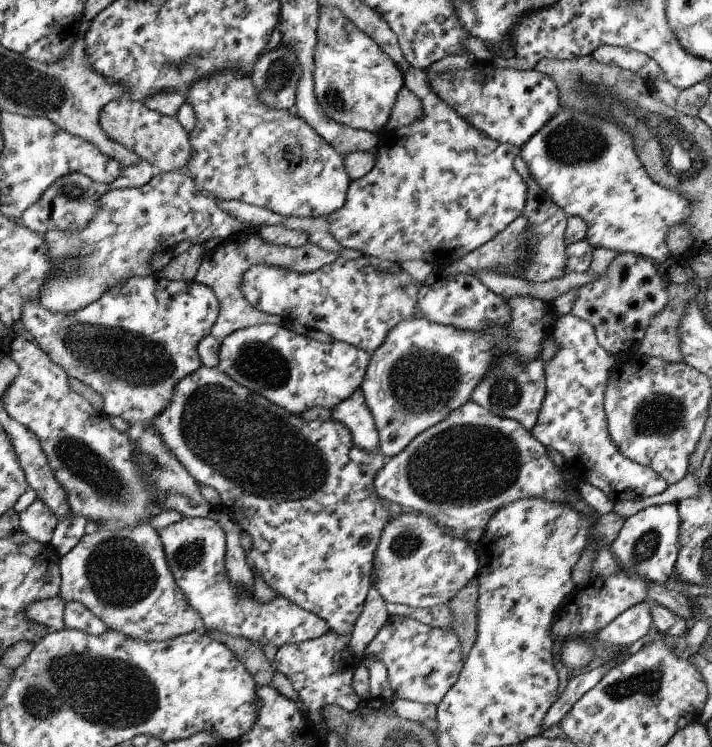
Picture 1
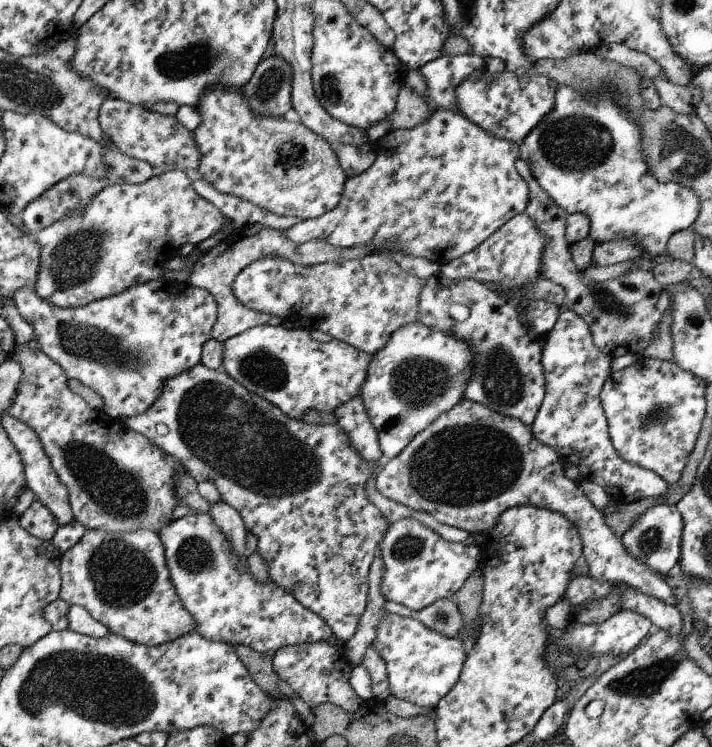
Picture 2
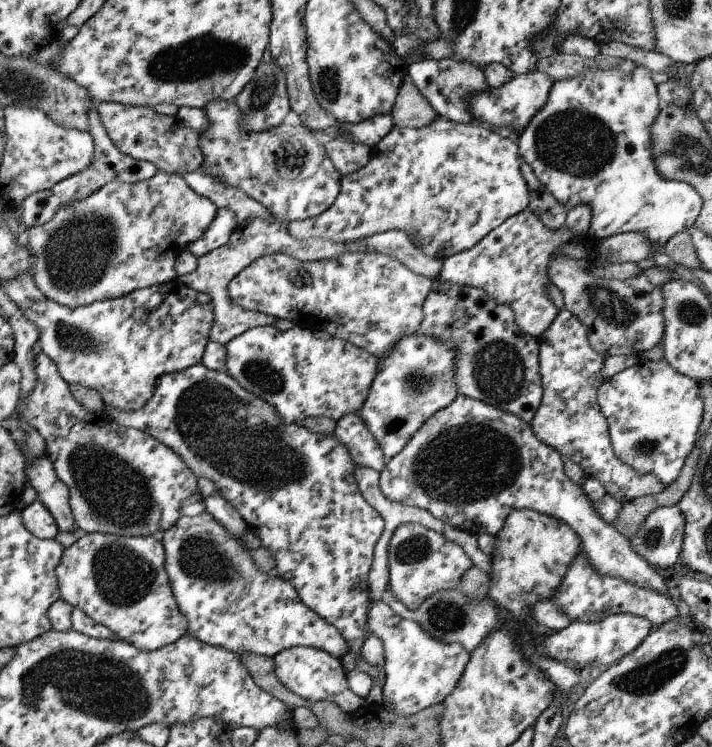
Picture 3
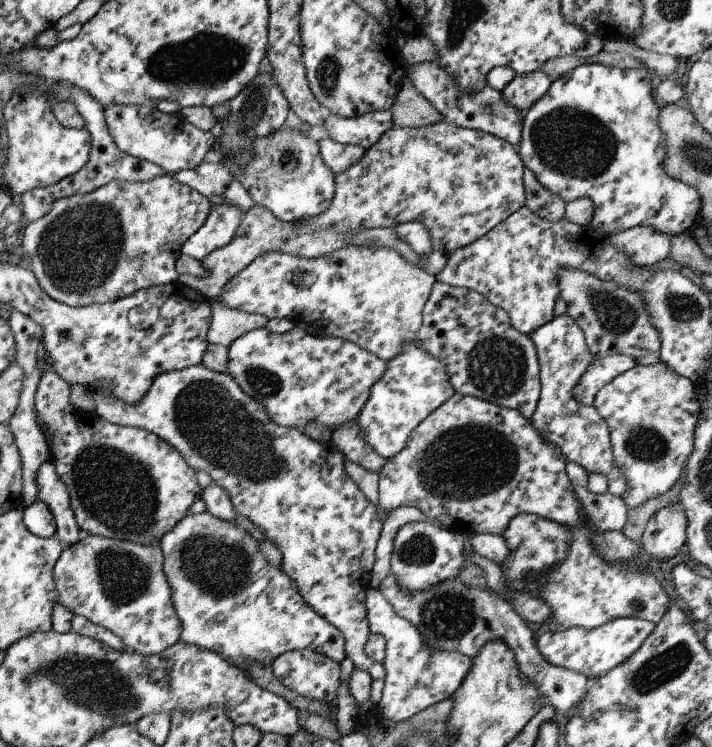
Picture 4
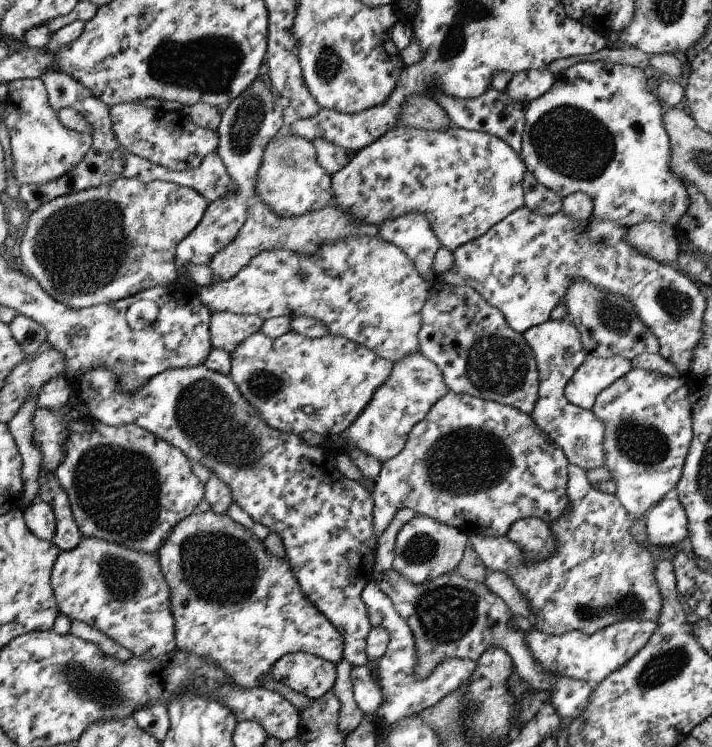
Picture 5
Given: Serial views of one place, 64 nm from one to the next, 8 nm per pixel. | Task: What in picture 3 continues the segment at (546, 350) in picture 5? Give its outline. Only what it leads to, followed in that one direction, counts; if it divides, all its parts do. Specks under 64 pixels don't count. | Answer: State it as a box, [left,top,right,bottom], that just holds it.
[530,310,665,504]

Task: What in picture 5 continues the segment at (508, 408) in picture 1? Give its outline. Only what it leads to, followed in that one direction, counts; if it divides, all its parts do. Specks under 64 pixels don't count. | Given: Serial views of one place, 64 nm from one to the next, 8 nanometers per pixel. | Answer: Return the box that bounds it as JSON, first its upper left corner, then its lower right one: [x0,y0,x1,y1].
[417,283,538,415]

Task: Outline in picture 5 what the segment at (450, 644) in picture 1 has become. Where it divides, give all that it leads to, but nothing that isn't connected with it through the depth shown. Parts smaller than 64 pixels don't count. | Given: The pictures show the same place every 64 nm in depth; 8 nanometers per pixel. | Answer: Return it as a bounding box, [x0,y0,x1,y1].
[360,579,476,725]

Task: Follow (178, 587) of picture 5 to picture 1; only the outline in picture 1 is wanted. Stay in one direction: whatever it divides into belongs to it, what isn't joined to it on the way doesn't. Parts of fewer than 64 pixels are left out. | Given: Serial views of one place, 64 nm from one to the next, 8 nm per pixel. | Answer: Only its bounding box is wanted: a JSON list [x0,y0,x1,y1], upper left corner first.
[158,517,328,650]

